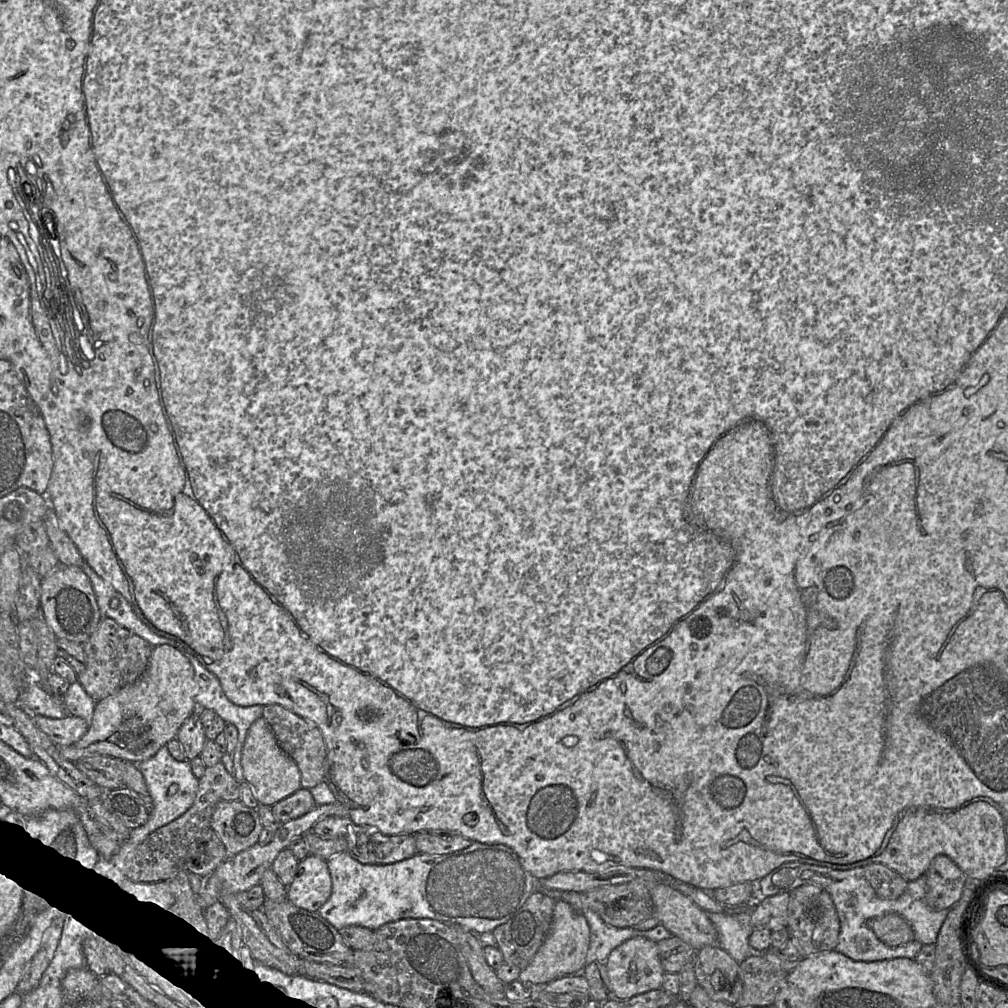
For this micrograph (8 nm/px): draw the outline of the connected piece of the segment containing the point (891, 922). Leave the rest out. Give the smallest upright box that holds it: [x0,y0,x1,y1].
[869,914,914,947]

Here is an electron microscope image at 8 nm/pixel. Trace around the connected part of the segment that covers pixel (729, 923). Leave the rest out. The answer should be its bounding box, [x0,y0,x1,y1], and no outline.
[706,911,753,963]

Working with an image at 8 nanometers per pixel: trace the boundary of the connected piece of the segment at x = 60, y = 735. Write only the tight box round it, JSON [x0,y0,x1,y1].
[31,714,88,747]

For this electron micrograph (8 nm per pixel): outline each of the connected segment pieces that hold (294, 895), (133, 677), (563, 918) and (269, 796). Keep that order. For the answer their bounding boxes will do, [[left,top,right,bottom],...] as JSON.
[[287,854,332,912],[77,617,153,702],[518,900,590,986],[241,717,301,807]]

